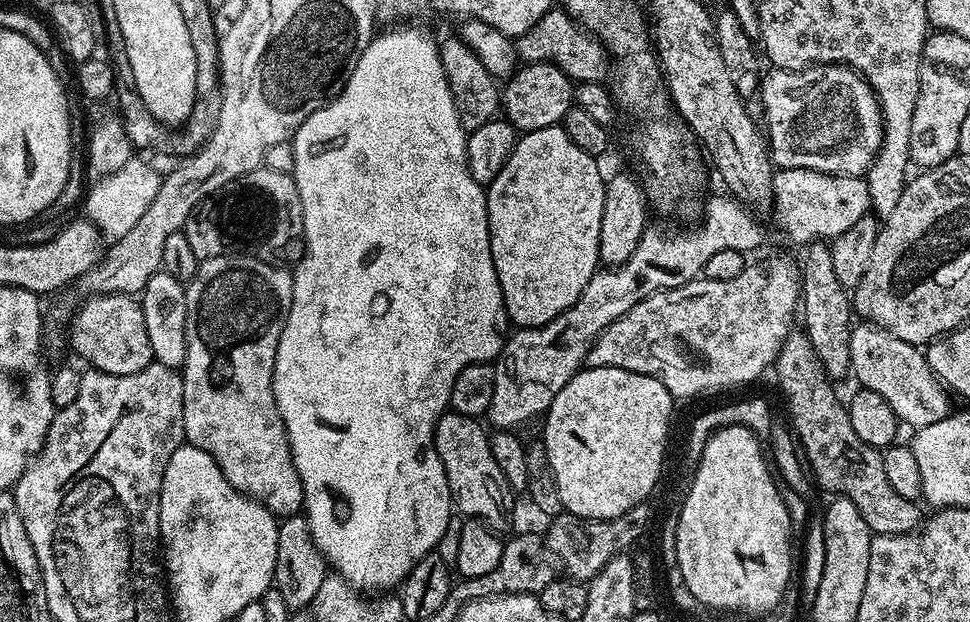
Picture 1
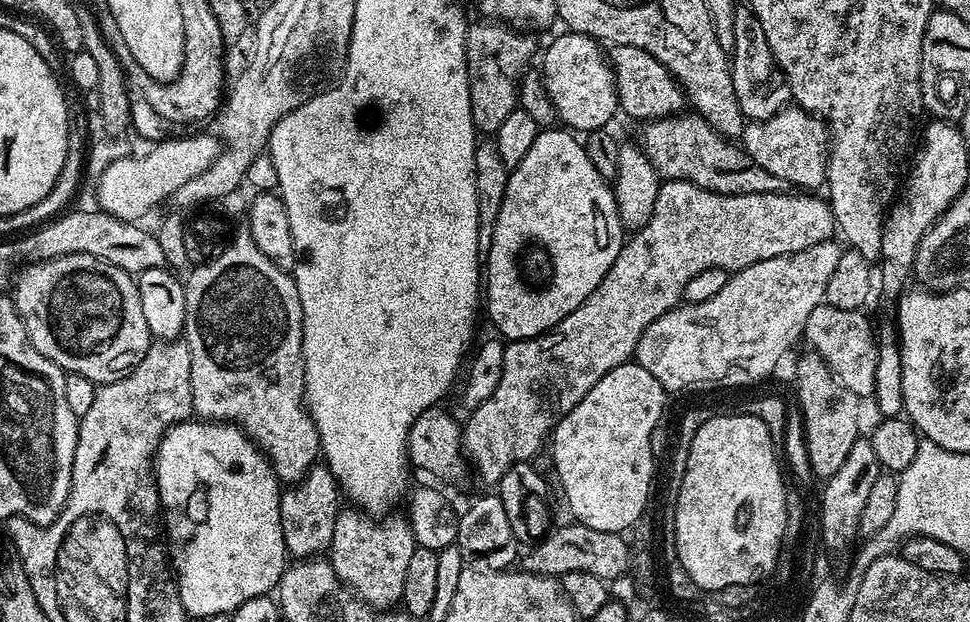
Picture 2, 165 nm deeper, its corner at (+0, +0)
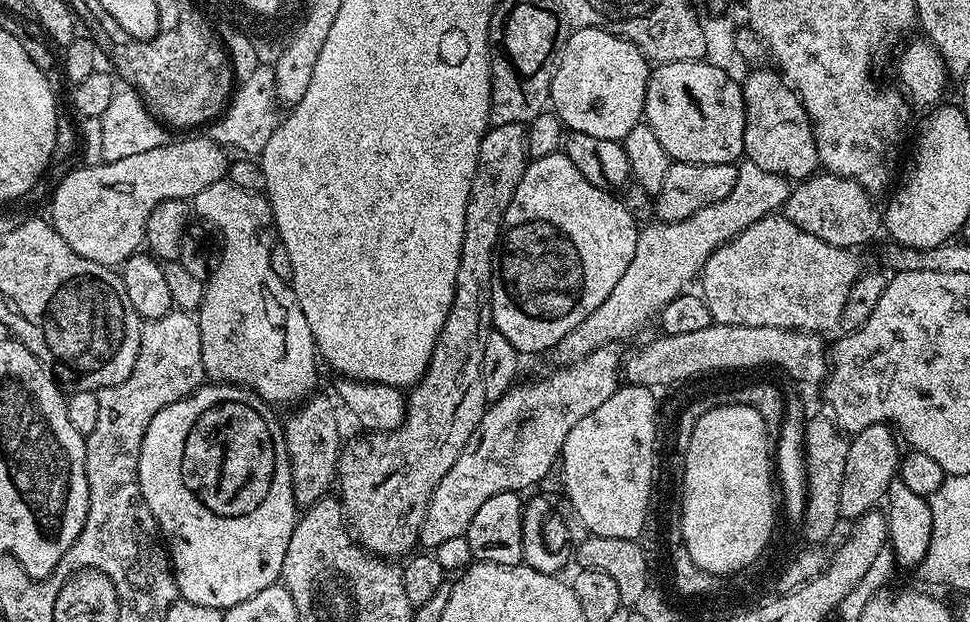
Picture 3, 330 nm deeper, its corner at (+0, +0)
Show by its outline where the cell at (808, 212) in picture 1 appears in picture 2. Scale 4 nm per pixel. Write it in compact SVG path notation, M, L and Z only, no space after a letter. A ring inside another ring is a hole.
M664 180L658 190L658 202L654 202L654 214L650 222L640 231L631 233L625 239L614 266L606 270L606 278L598 282L598 290L586 298L578 310L566 314L558 326L541 336L513 340L505 343L502 358L502 379L498 390L482 406L471 409L472 416L462 428L464 454L467 463L480 475L484 484L496 486L511 467L524 461L531 461L545 447L556 423L614 366L629 363L636 355L636 347L642 334L662 314L681 303L684 287L694 274L702 270L725 268L730 274L754 262L766 258L778 258L798 250L806 250L823 240L833 239L837 231L832 205L827 199L819 200L816 194L801 194L796 190L781 190L766 194L738 194L727 196L707 192L685 180Z

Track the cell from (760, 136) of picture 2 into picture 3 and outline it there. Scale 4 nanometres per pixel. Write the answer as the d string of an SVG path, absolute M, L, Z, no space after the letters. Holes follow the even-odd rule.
M744 158L739 161L734 186L724 200L708 204L685 220L655 222L649 228L641 227L634 246L634 258L630 258L626 274L618 278L614 290L610 290L610 298L606 298L606 302L602 302L602 306L598 306L598 310L586 318L586 322L562 338L558 345L561 361L581 360L594 350L620 342L616 340L626 339L651 316L653 319L660 309L665 308L691 285L688 283L692 279L692 283L697 279L704 263L720 245L728 243L765 214L783 209L789 191L788 177L762 170L762 166L754 166L754 162Z

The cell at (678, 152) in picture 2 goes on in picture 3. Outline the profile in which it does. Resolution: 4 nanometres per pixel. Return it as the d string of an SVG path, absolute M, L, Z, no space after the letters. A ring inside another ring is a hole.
M821 171L806 180L799 181L789 191L788 200L783 206L782 214L794 226L804 232L822 238L830 246L856 250L859 244L868 244L882 232L882 212L876 209L875 199L870 198L853 180L836 176L832 172Z

